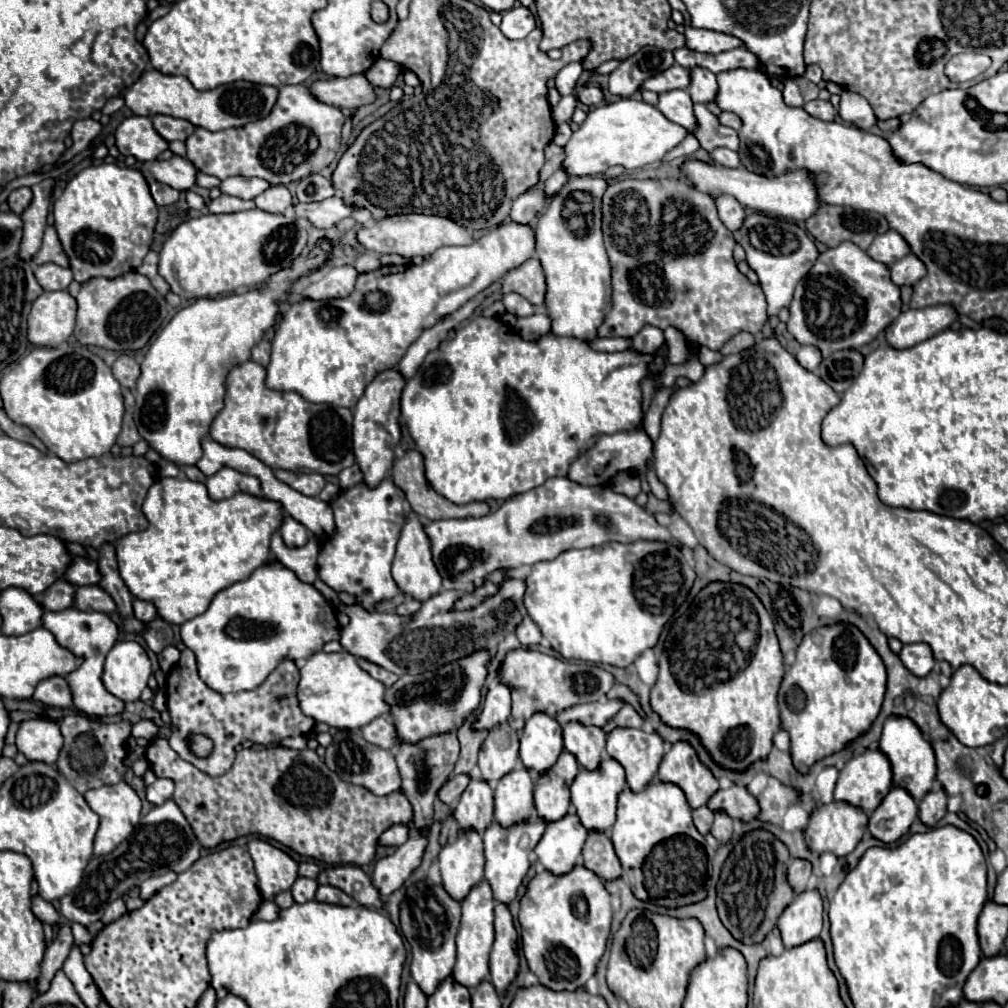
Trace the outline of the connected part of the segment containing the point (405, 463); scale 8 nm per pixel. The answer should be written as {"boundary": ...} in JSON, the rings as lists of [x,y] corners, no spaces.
{"boundary":[[[407,451],[403,459],[399,459],[393,467],[393,481],[397,487],[401,487],[411,503],[411,509],[427,521],[437,521],[437,519],[463,519],[463,517],[485,517],[491,509],[487,503],[467,503],[467,505],[455,505],[447,501],[443,495],[439,495],[427,481],[425,477],[425,463],[423,455],[419,451]]]}

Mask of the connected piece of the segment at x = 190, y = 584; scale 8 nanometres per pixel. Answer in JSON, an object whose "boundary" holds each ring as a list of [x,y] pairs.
{"boundary":[[[165,477],[153,483],[143,503],[149,529],[117,541],[119,573],[129,591],[157,607],[161,619],[185,623],[207,611],[217,591],[247,579],[271,559],[271,535],[281,527],[283,505],[249,493],[213,501],[199,481]]]}

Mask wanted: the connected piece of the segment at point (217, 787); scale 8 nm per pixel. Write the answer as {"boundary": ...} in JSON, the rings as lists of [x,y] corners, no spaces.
{"boundary":[[[155,737],[145,757],[157,777],[169,777],[175,783],[173,801],[183,811],[185,819],[193,827],[195,835],[201,839],[201,845],[211,849],[221,841],[231,841],[241,835],[265,835],[279,841],[281,845],[297,851],[299,855],[313,857],[329,865],[367,865],[375,857],[379,835],[391,825],[409,825],[413,821],[413,807],[407,797],[397,791],[387,797],[377,797],[361,785],[343,781],[327,763],[311,749],[293,751],[285,747],[263,747],[263,749],[241,749],[229,773],[221,777],[209,777],[191,763],[185,763],[167,743],[167,739]]]}

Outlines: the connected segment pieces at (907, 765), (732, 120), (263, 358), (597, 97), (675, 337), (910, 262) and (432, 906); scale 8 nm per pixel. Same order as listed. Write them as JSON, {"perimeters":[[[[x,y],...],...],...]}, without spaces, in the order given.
{"perimeters":[[[[889,717],[883,727],[883,735],[879,739],[881,753],[889,759],[893,769],[893,787],[905,789],[917,803],[931,791],[935,781],[935,755],[925,737],[921,735],[919,727],[911,719],[897,719]]],[[[721,111],[721,113],[717,115],[717,119],[719,119],[719,123],[721,123],[721,125],[725,125],[725,127],[731,127],[731,129],[735,129],[735,131],[739,131],[739,129],[741,129],[741,119],[737,119],[737,115],[735,115],[735,113]]],[[[263,339],[255,349],[253,349],[253,361],[261,363],[263,367],[269,365],[269,359],[271,359],[271,341],[269,339]]],[[[585,85],[585,87],[577,93],[577,99],[579,99],[583,105],[593,107],[593,105],[597,105],[597,103],[603,99],[603,91],[601,91],[599,87],[595,87],[595,85]]],[[[669,327],[665,329],[665,343],[667,343],[667,357],[669,357],[669,363],[671,365],[681,365],[687,361],[687,343],[685,343],[685,337],[681,335],[681,331]]],[[[909,253],[905,259],[899,259],[897,263],[889,265],[889,271],[891,271],[891,281],[901,287],[919,281],[925,275],[925,265],[913,253]]],[[[425,881],[413,885],[407,893],[409,903],[401,907],[401,931],[411,943],[411,977],[425,995],[433,995],[455,967],[455,937],[459,933],[461,905],[441,885],[427,887]]]]}

